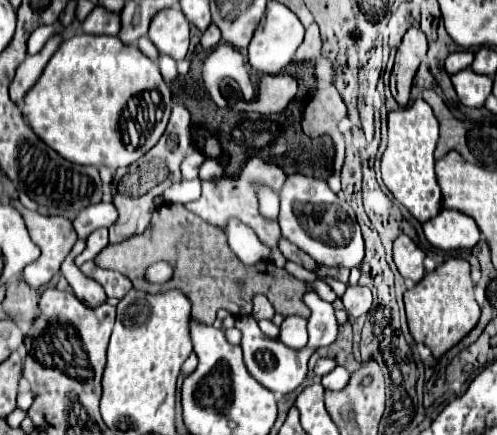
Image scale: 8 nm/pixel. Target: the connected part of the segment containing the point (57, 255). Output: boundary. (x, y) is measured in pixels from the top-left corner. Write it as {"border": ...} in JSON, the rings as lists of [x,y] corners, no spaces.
{"border":[[[21,209],[21,211],[33,243],[39,245],[41,249],[41,257],[31,265],[27,265],[21,277],[31,287],[39,289],[49,285],[49,281],[59,273],[61,263],[65,261],[65,257],[69,255],[71,247],[77,241],[77,235],[73,231],[71,221],[65,217],[57,217],[57,215],[45,217],[29,209]]]}

